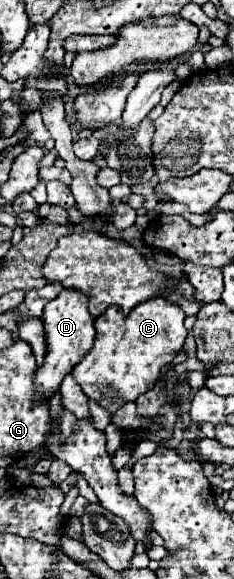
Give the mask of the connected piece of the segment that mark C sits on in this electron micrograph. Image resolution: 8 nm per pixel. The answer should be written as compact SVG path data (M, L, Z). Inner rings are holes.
M153 297L139 303L127 317L123 317L117 305L111 305L95 319L95 345L73 369L75 381L89 399L115 413L125 403L135 401L155 387L161 367L169 365L185 343L189 331L185 329L183 319L183 309L165 297Z

